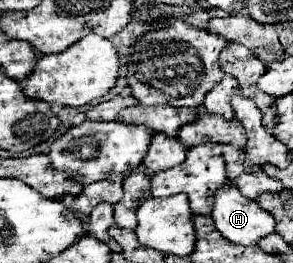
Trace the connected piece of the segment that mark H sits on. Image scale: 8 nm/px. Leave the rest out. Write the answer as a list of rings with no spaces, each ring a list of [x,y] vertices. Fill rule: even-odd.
[[[232,182],[214,192],[212,220],[226,240],[244,246],[254,246],[262,236],[274,232],[272,214],[262,210],[256,200],[242,196]]]

